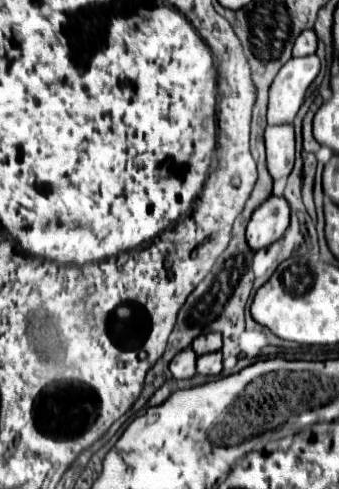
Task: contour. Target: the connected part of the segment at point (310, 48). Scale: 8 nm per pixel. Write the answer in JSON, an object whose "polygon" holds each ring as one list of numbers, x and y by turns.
{"polygon":[[307,29,303,31,295,45,293,45,293,57,305,57,305,55,313,55,317,51,317,33,313,29]]}

